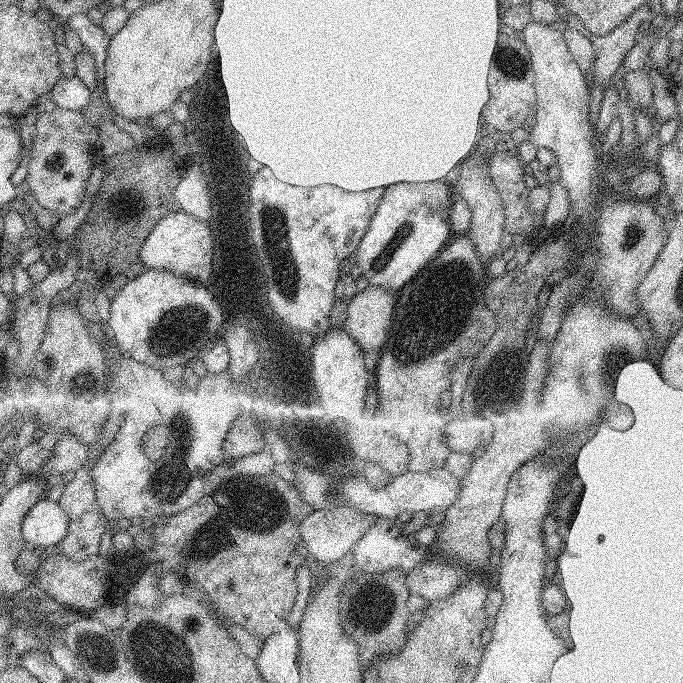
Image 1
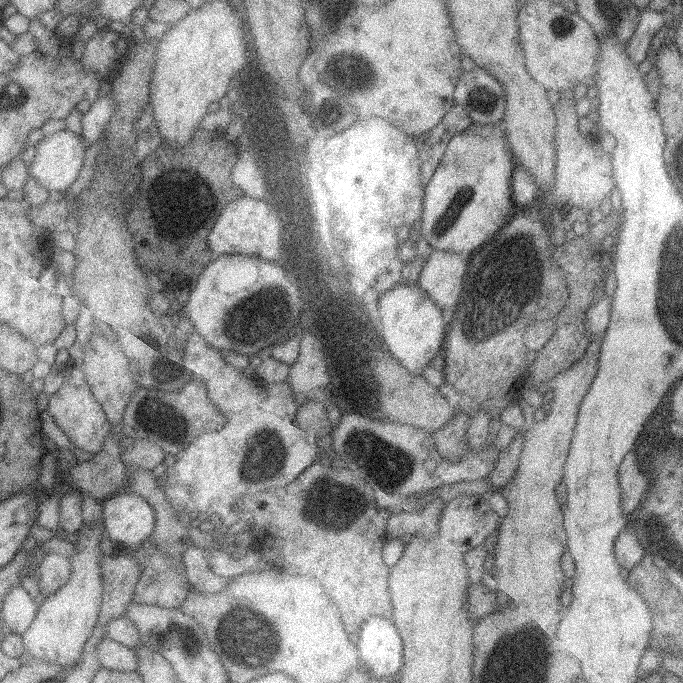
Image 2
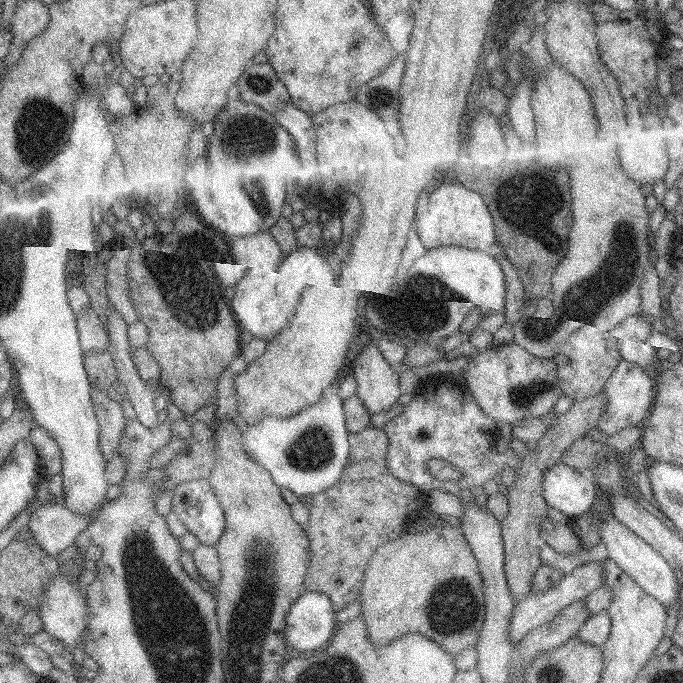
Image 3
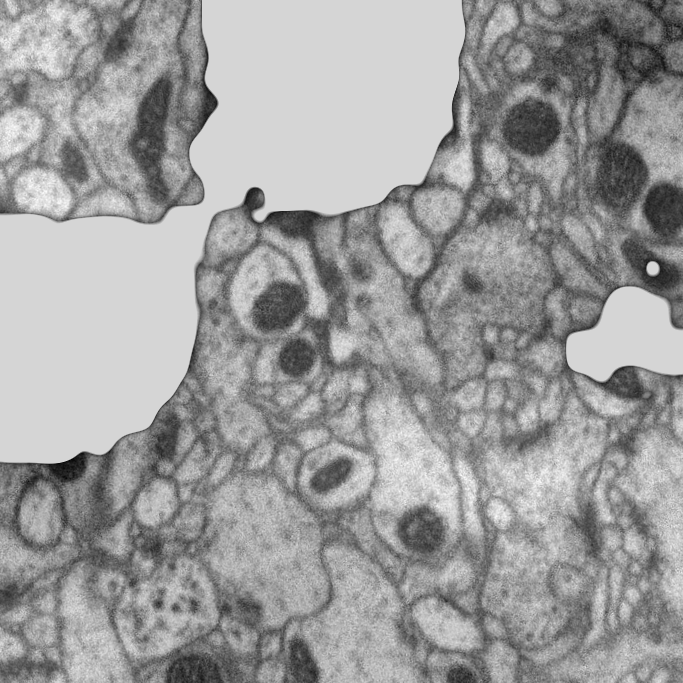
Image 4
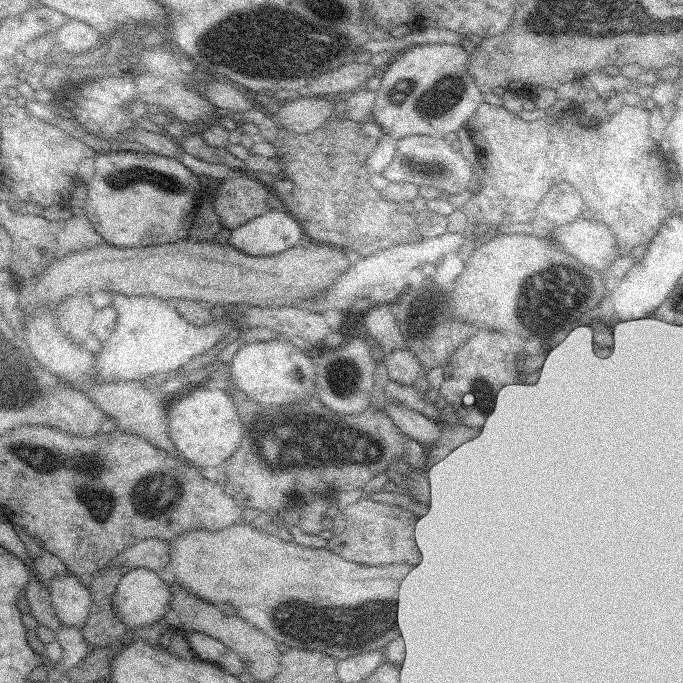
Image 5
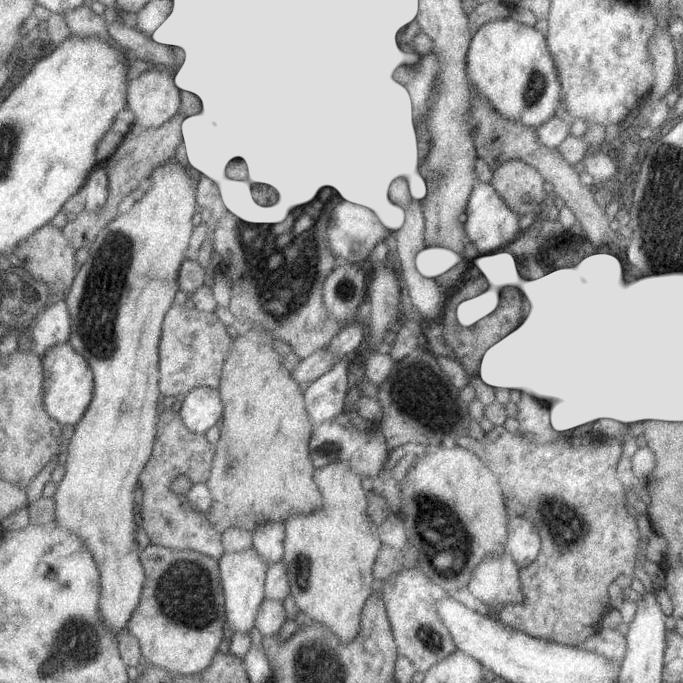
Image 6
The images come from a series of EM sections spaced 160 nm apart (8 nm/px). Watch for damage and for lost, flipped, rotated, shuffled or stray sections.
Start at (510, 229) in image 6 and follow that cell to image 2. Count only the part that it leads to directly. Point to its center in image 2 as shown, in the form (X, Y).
(412, 327)

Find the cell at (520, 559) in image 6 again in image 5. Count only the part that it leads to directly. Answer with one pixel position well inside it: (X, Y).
(564, 203)

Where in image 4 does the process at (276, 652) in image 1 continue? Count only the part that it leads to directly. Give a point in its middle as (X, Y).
(442, 625)

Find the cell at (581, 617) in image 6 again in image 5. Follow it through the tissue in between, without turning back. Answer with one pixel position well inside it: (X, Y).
(624, 180)

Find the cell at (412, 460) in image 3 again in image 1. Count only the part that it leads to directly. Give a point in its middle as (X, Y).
(197, 419)

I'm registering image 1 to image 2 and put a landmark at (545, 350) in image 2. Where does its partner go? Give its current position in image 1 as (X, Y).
(474, 388)

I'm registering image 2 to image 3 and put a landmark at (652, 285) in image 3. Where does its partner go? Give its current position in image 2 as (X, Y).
(57, 284)

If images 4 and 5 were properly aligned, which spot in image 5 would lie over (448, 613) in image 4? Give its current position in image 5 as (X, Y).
(627, 299)

